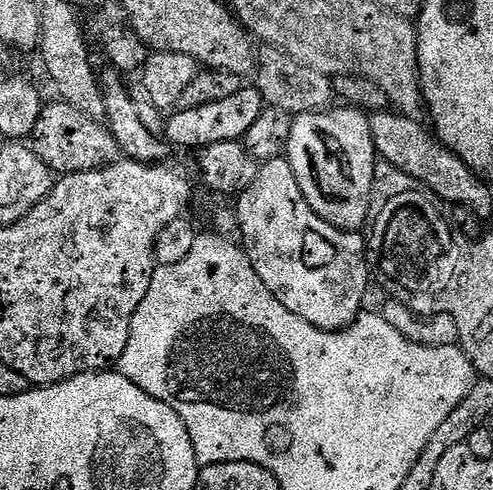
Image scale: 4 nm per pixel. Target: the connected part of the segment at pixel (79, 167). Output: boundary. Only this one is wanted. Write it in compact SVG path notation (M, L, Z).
M54 102L42 106L31 136L34 153L49 166L50 171L62 177L97 170L118 161L121 155L119 145L101 119L93 119L87 112L65 102Z

